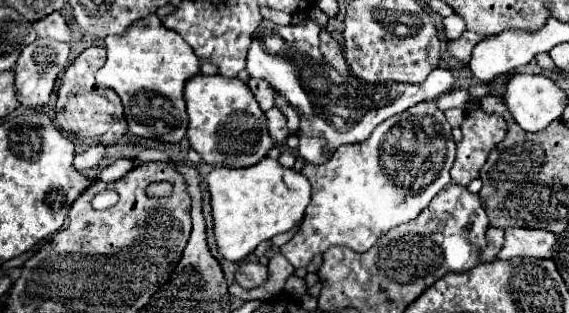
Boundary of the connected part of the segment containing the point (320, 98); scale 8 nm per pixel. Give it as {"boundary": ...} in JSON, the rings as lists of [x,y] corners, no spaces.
{"boundary":[[[306,17],[302,23],[292,25],[292,27],[280,27],[280,25],[274,25],[272,21],[264,21],[260,25],[260,29],[256,31],[254,39],[252,39],[252,47],[250,47],[248,59],[246,59],[248,73],[252,77],[268,81],[270,87],[276,93],[280,93],[286,99],[286,103],[292,105],[294,111],[298,113],[298,117],[300,117],[300,127],[296,131],[296,135],[298,135],[298,153],[300,153],[300,157],[304,161],[308,161],[312,165],[326,163],[340,145],[352,145],[352,143],[366,141],[372,135],[372,131],[376,129],[376,125],[380,125],[388,117],[394,117],[394,115],[406,111],[408,107],[412,107],[416,103],[432,101],[434,97],[440,97],[440,95],[448,93],[448,89],[454,87],[454,77],[452,77],[452,73],[448,69],[432,71],[428,75],[428,79],[424,83],[420,83],[420,85],[408,85],[408,83],[376,83],[376,85],[368,85],[368,83],[362,83],[358,77],[352,77],[350,73],[340,75],[322,57],[320,29],[322,29],[322,25],[316,23],[310,17]]]}

